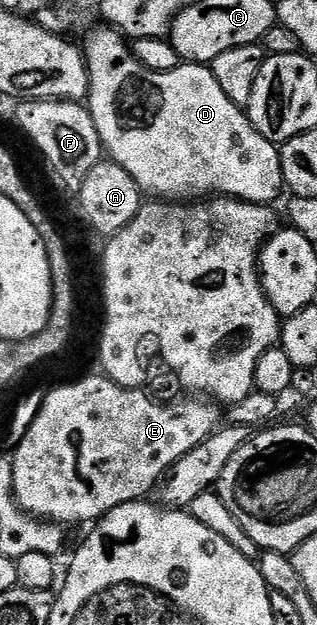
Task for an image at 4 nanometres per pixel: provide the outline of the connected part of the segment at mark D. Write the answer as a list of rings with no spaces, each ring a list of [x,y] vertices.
[[[99,27],[85,38],[84,44],[82,43],[84,61],[88,67],[88,98],[86,107],[89,114],[94,118],[94,126],[100,135],[103,151],[107,153],[115,164],[122,166],[122,170],[126,170],[126,174],[130,174],[130,178],[134,178],[134,182],[138,182],[141,193],[148,195],[149,192],[152,195],[149,197],[155,198],[160,202],[196,202],[201,198],[212,197],[245,200],[251,204],[275,205],[274,202],[279,198],[280,192],[283,193],[285,191],[280,149],[253,126],[252,121],[246,115],[245,109],[234,106],[234,102],[230,102],[230,98],[226,98],[226,93],[222,91],[222,86],[218,86],[218,81],[215,80],[211,67],[181,62],[174,70],[155,72],[146,66],[142,66],[142,62],[136,60],[136,55],[132,53],[132,49],[126,43],[125,37],[121,36],[115,28]]]

